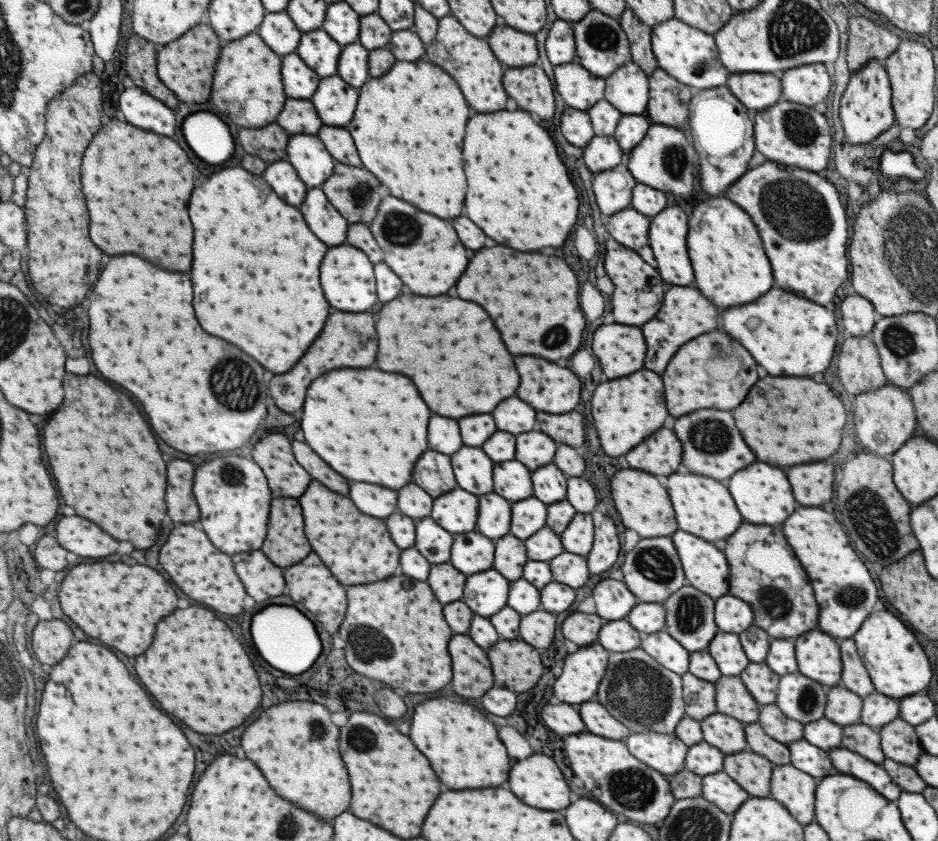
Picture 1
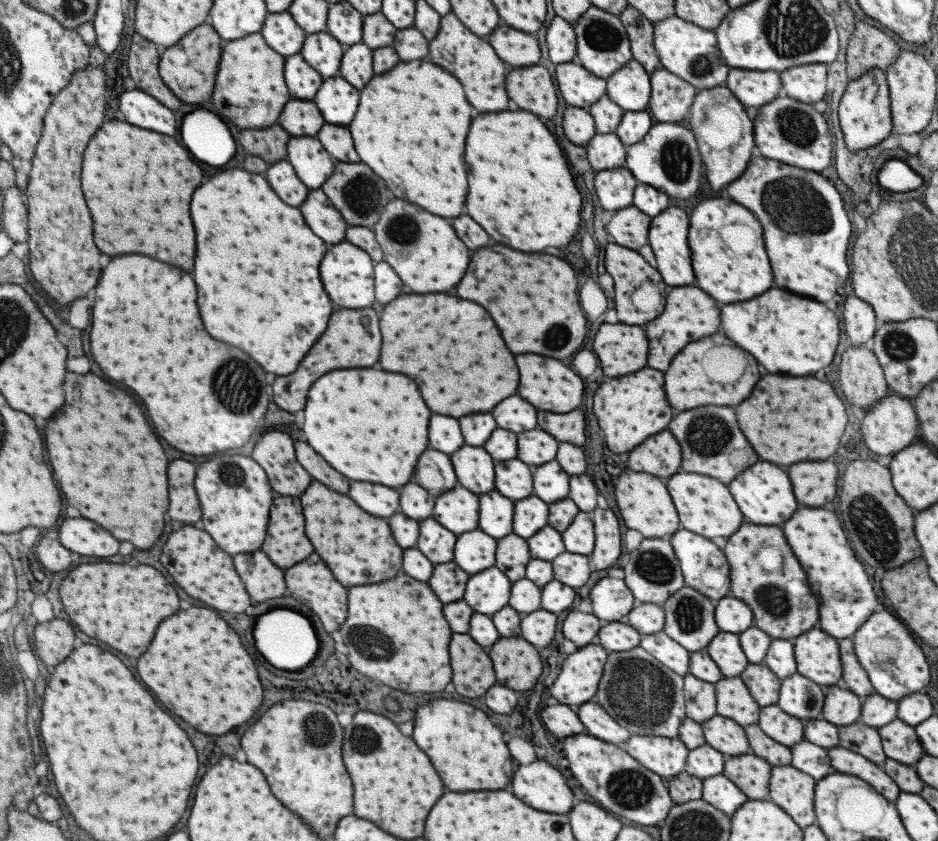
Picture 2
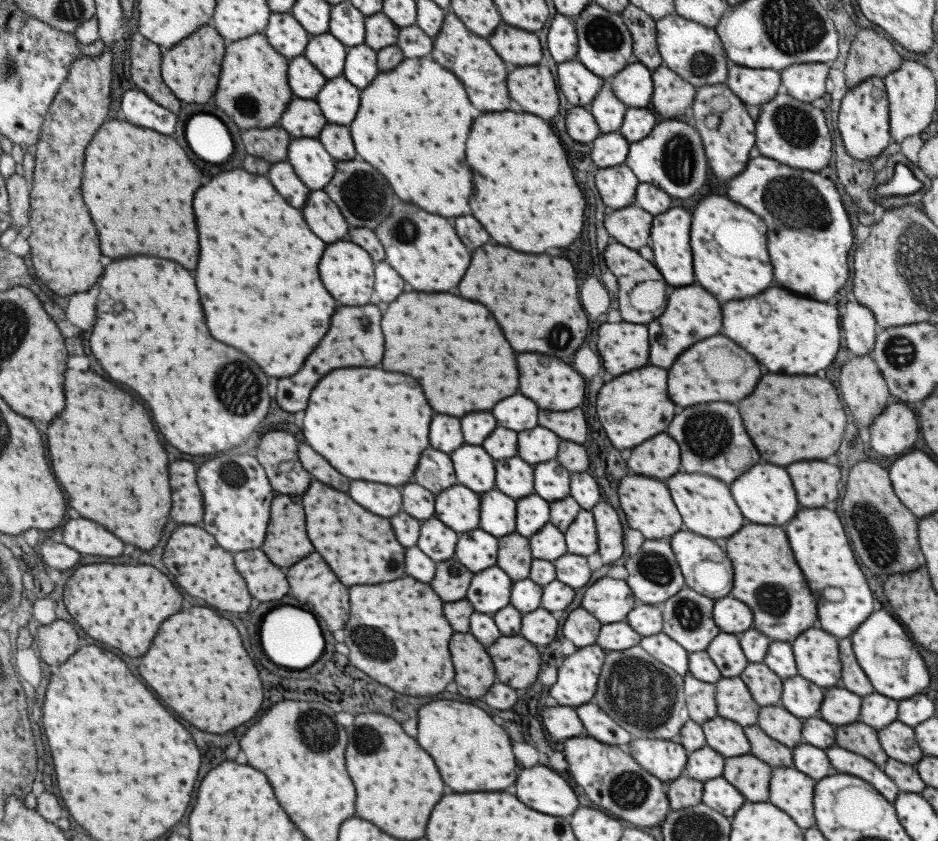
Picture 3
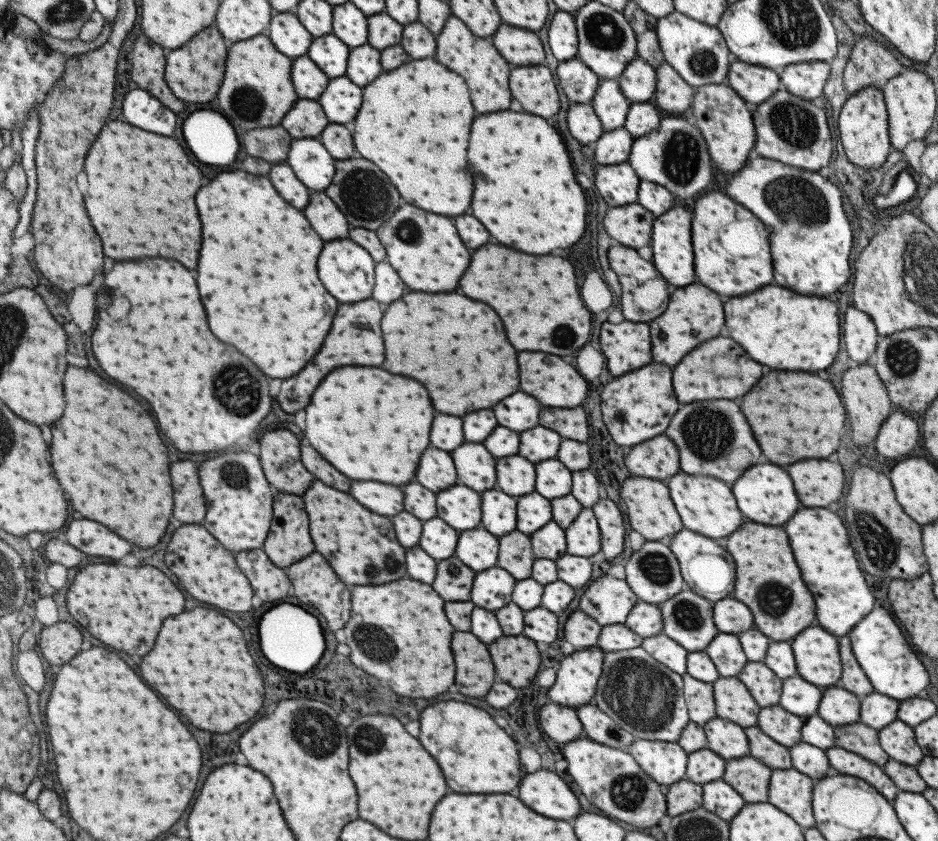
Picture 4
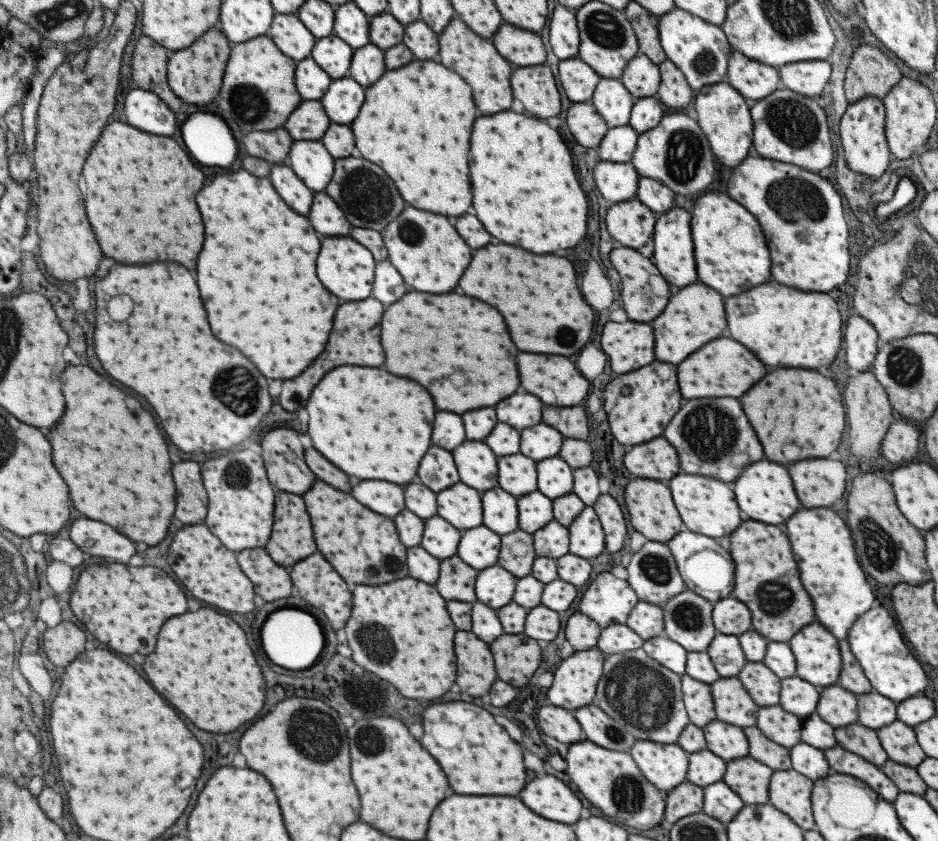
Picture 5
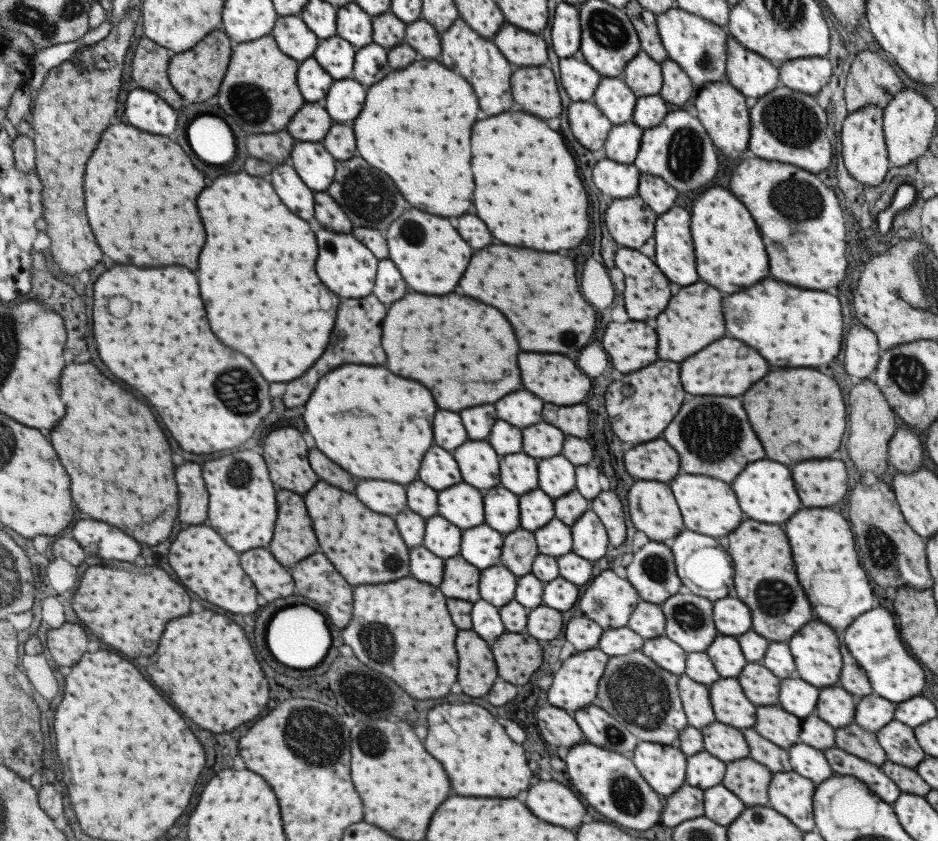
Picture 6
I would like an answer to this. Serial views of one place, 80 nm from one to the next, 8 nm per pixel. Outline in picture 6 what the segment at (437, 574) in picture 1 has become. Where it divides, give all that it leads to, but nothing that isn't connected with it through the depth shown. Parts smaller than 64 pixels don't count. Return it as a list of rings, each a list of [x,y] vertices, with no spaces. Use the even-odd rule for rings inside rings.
[[[459,554],[444,559],[441,594],[445,598],[457,598],[474,603],[480,599],[478,578],[480,571],[468,564]]]

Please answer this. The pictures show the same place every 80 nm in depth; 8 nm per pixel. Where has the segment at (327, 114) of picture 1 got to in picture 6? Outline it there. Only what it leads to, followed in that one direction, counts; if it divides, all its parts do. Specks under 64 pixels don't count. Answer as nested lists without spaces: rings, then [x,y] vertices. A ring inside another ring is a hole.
[[[345,77],[334,80],[325,94],[325,110],[331,116],[331,120],[347,122],[359,114],[363,98],[365,98],[365,88],[357,84],[355,79]]]

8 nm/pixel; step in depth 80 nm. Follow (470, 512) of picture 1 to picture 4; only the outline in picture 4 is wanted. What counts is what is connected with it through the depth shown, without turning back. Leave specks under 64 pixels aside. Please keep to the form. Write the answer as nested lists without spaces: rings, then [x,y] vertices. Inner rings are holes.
[[[465,485],[451,486],[447,490],[441,490],[436,500],[435,516],[453,530],[460,533],[480,524],[480,496],[472,488],[465,488]]]

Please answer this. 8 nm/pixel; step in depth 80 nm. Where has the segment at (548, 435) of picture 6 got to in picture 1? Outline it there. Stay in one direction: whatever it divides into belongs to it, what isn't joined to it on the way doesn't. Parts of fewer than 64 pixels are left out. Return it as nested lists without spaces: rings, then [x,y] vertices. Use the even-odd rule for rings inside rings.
[[[525,432],[517,436],[517,462],[524,464],[530,471],[537,467],[552,462],[553,454],[557,444],[553,444],[553,439],[545,436],[542,432]]]

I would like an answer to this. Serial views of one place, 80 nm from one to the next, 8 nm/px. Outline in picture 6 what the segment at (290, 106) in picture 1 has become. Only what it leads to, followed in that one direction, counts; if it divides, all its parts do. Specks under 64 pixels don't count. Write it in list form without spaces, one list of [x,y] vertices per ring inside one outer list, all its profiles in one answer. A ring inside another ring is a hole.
[[[305,104],[287,124],[287,132],[295,142],[317,142],[325,136],[329,126],[331,118],[319,104]]]

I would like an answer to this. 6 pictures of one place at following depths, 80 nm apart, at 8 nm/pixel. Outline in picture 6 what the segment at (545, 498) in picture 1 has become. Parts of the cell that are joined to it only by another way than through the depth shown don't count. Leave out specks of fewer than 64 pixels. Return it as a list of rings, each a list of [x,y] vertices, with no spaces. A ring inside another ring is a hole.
[[[563,455],[537,461],[538,487],[552,499],[575,488],[574,466]]]

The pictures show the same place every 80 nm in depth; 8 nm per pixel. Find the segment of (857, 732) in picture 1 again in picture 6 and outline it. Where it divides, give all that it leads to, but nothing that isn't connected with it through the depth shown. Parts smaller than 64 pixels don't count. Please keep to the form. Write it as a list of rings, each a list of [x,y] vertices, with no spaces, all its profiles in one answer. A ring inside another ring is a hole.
[[[855,724],[834,729],[834,746],[871,764],[885,762],[885,754],[875,736],[871,732],[859,730]]]

